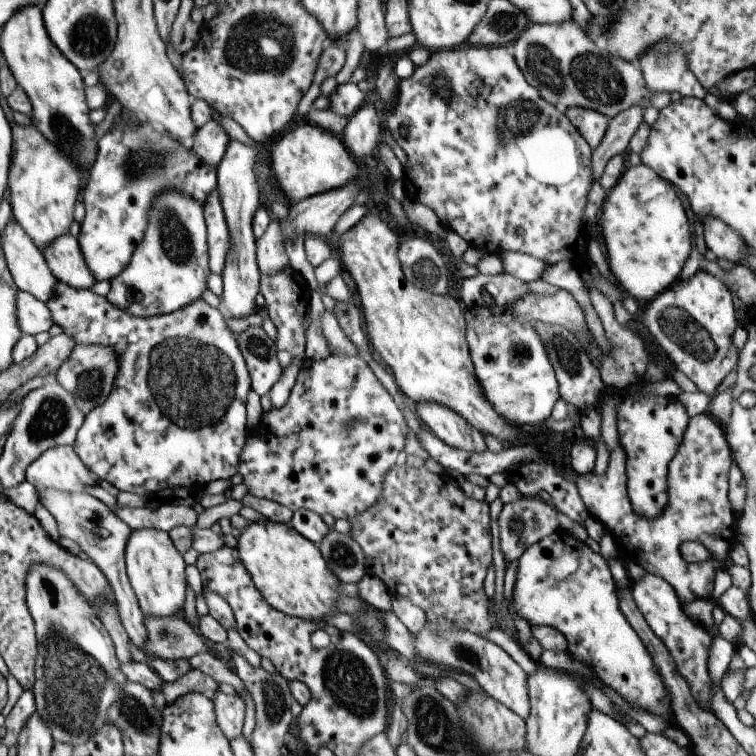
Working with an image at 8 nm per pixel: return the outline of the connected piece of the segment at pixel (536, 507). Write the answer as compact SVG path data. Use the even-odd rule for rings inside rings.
M519 497L513 502L503 503L501 511L496 519L499 531L499 550L504 562L518 560L521 553L531 544L539 542L542 538L549 536L558 530L555 519L555 510L545 504L539 498Z

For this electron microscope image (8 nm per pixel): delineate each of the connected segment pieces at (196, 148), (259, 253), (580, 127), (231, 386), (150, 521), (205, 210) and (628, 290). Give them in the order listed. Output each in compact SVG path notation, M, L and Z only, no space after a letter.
M210 118L193 133L189 150L197 155L202 165L215 167L225 152L228 140L224 128Z
M272 216L266 231L255 240L256 265L261 275L276 275L288 266L288 256L284 249L284 238Z
M578 106L569 107L563 113L593 150L606 129L607 118L600 112Z
M61 281L54 284L52 295L44 302L50 312L52 321L61 328L62 333L74 340L75 345L101 345L109 347L118 355L118 367L113 379L113 388L109 391L107 398L96 407L93 407L83 419L79 430L76 432L72 444L75 454L81 462L105 482L109 482L119 491L156 497L159 491L183 487L188 492L201 495L208 482L229 480L237 472L238 456L241 447L246 440L248 429L245 426L245 396L250 388L250 376L239 352L236 340L231 331L225 326L225 317L221 308L209 306L201 297L192 300L179 309L167 314L155 315L152 317L134 317L117 307L111 306L108 300L102 295L93 294L89 289L76 289Z
M161 504L156 508L130 509L115 505L109 509L121 522L129 526L130 530L143 527L169 531L173 527L195 525L197 514L192 506Z
M217 188L213 189L202 202L202 215L206 228L208 269L220 276L230 240Z
M643 163L629 166L619 175L613 188L605 194L597 214L596 228L605 244L607 266L613 281L626 296L649 302L679 280L681 267L691 250L686 213L687 210L672 184Z

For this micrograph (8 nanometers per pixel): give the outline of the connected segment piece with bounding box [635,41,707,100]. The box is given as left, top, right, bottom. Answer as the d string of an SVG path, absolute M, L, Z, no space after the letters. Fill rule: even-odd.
M666 41L650 46L635 62L643 75L646 89L661 92L677 92L681 97L702 100L706 88L691 74L684 53L675 44Z

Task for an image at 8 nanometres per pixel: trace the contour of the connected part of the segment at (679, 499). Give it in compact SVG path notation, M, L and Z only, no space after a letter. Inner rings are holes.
M705 412L689 417L685 432L683 432L682 443L678 446L677 452L671 456L666 474L668 501L657 518L647 520L632 511L626 491L624 452L619 444L608 454L607 468L601 476L595 476L592 472L577 475L571 470L571 474L568 474L566 479L571 479L575 483L578 495L589 516L595 517L598 525L610 533L617 548L621 550L622 558L639 565L645 573L662 578L679 595L680 604L686 605L697 599L711 599L714 568L716 564L717 567L724 564L725 557L732 548L731 540L727 540L719 532L734 532L735 534L738 532L737 522L733 518L727 498L728 470L731 463L732 454L721 425L715 424ZM685 541L701 543L712 554L712 558L704 563L686 563L680 555L680 544Z

